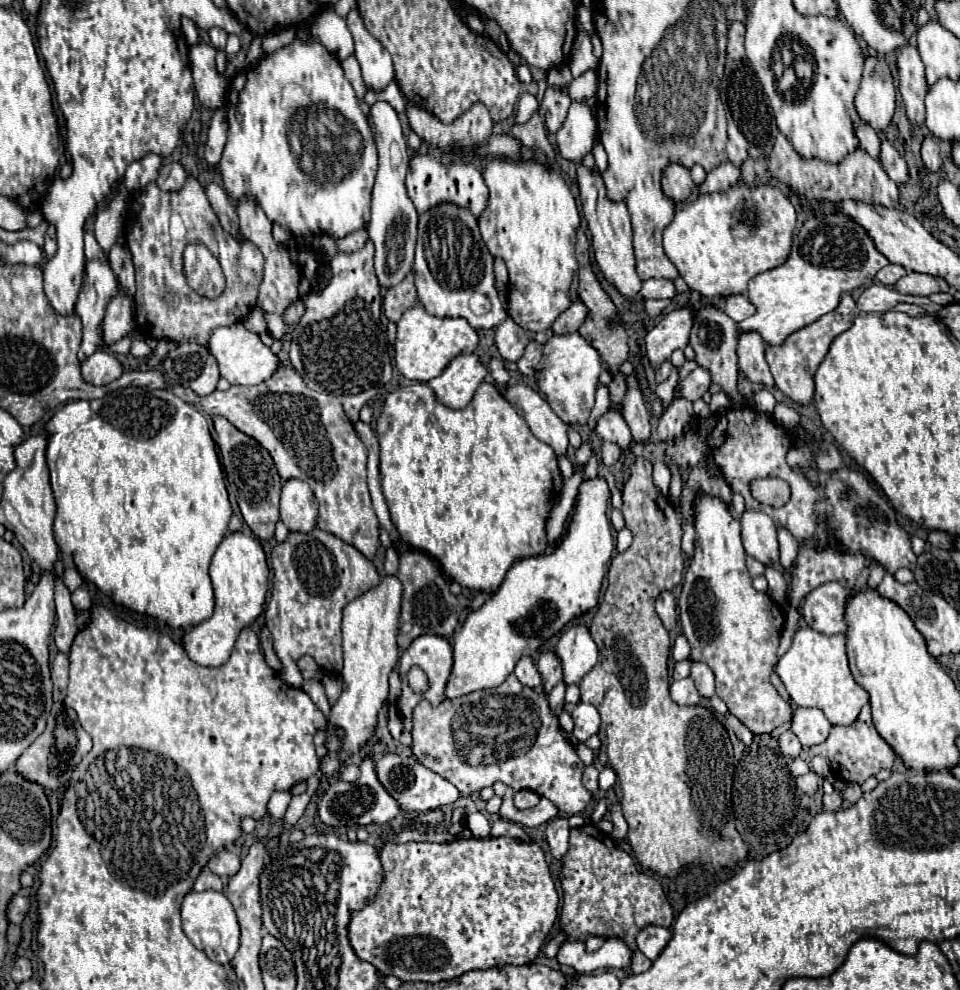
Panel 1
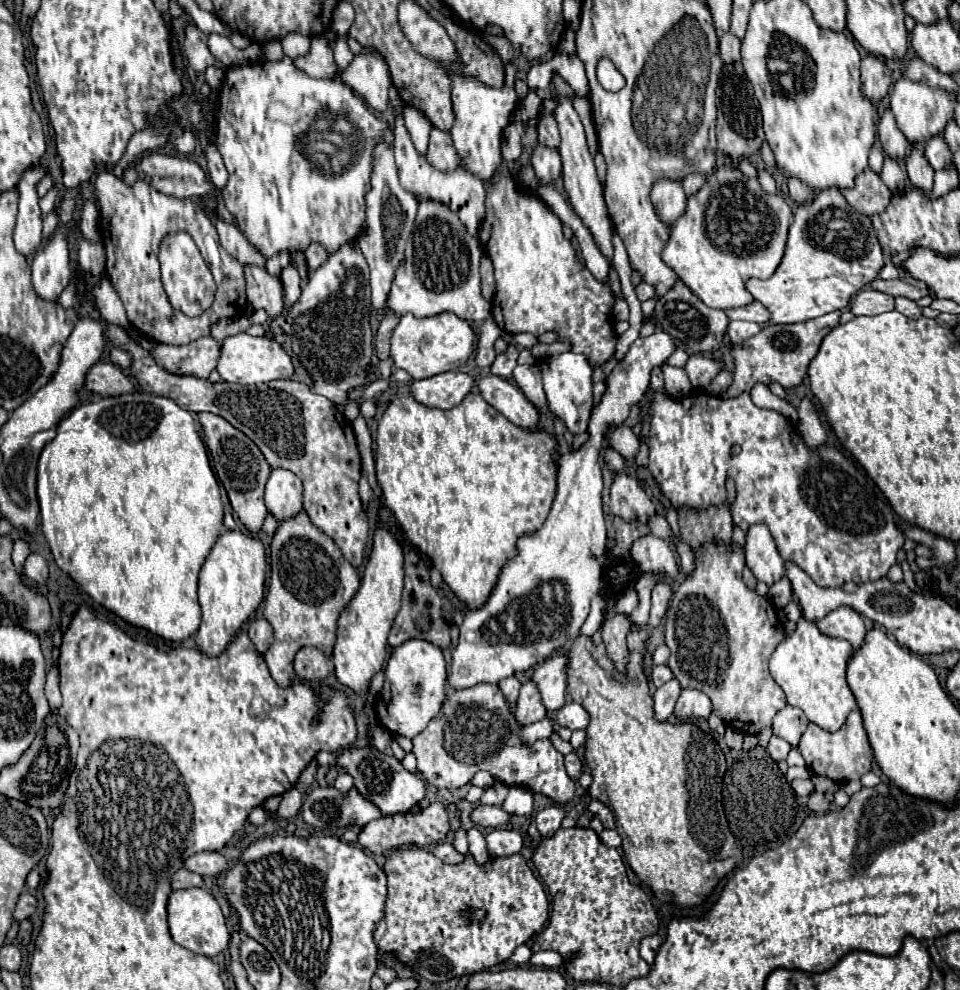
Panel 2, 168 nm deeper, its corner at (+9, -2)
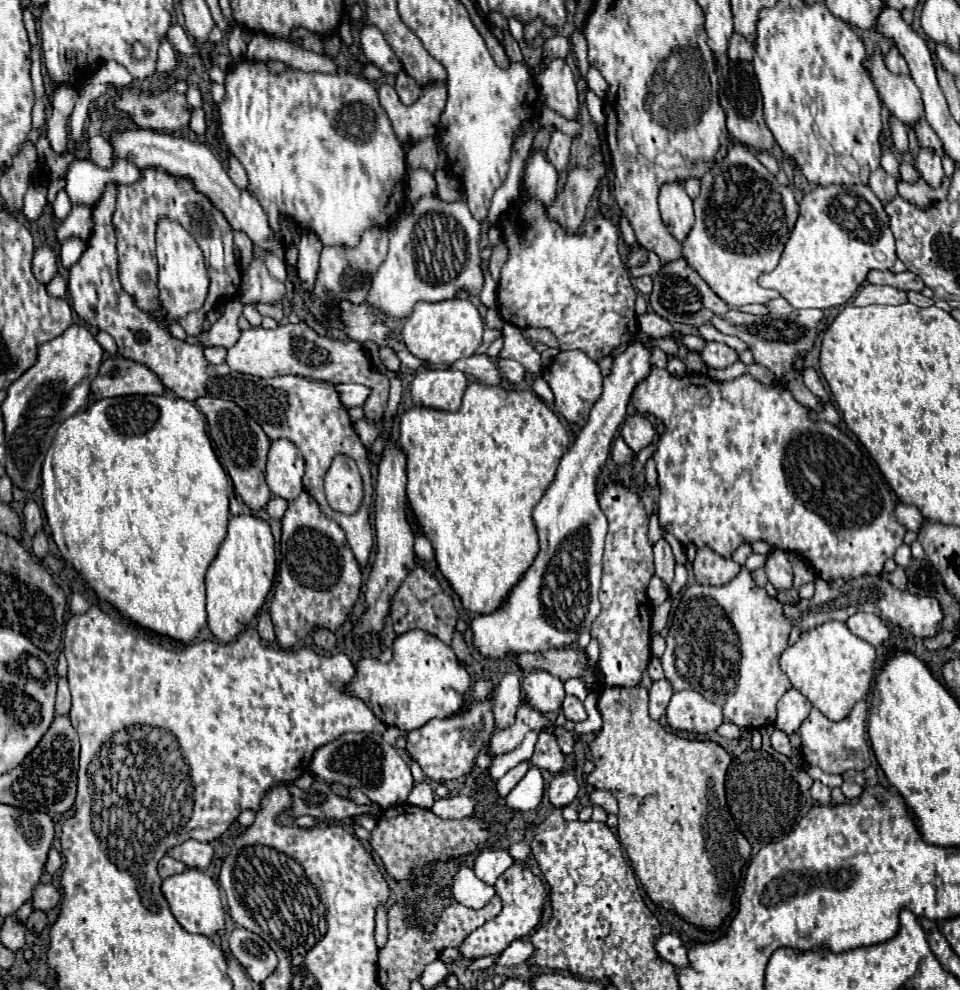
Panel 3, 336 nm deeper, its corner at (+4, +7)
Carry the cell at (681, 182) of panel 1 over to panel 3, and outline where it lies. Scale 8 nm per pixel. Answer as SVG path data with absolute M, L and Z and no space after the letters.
M668 182L660 188L658 206L664 224L670 228L672 236L682 242L690 228L694 226L692 198L686 194L682 182Z

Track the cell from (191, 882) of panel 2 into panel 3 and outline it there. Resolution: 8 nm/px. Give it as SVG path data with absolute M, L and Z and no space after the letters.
M164 856L164 858L160 860L160 864L158 864L158 874L160 874L162 878L170 878L170 876L180 874L180 872L184 872L184 870L188 870L188 868L186 868L182 862L178 862L178 860L170 858L170 856Z

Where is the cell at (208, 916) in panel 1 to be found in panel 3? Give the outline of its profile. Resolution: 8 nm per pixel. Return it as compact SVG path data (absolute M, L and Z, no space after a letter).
M190 868L182 874L170 876L162 882L162 892L170 904L170 910L178 924L190 932L190 934L202 934L202 936L212 936L220 930L224 930L226 924L226 908L220 898L218 886L212 882L212 878L196 868Z

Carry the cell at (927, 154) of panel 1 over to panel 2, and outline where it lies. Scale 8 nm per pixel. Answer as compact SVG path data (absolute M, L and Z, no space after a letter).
M913 147L907 157L907 175L917 189L925 193L933 189L933 167L923 159L923 151L917 147Z

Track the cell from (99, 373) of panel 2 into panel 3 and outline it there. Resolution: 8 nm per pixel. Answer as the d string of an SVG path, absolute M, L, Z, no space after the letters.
M110 356L92 380L92 394L96 400L128 394L164 394L164 386L144 364L124 356Z

